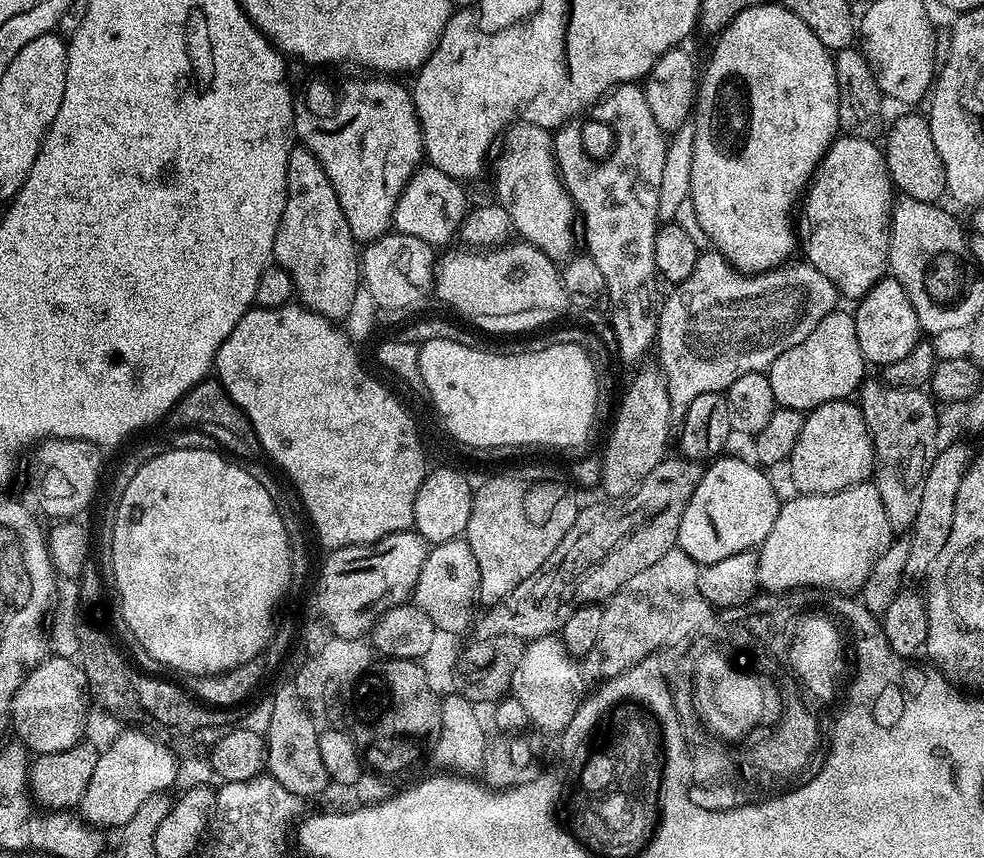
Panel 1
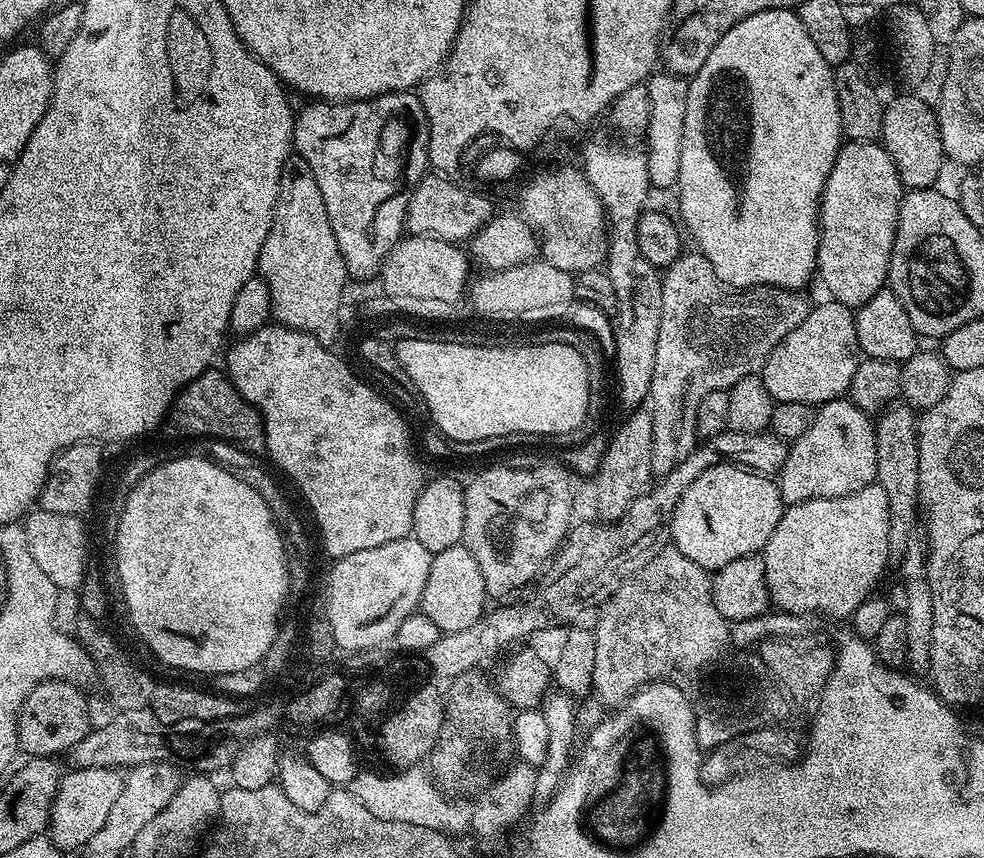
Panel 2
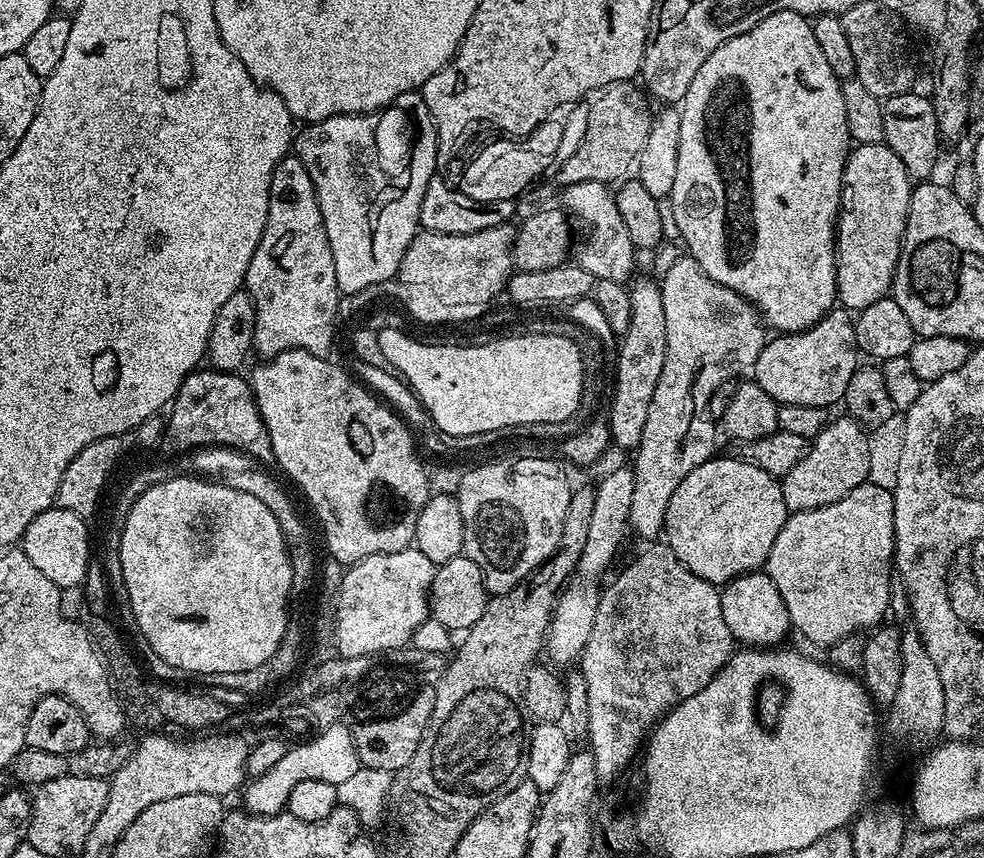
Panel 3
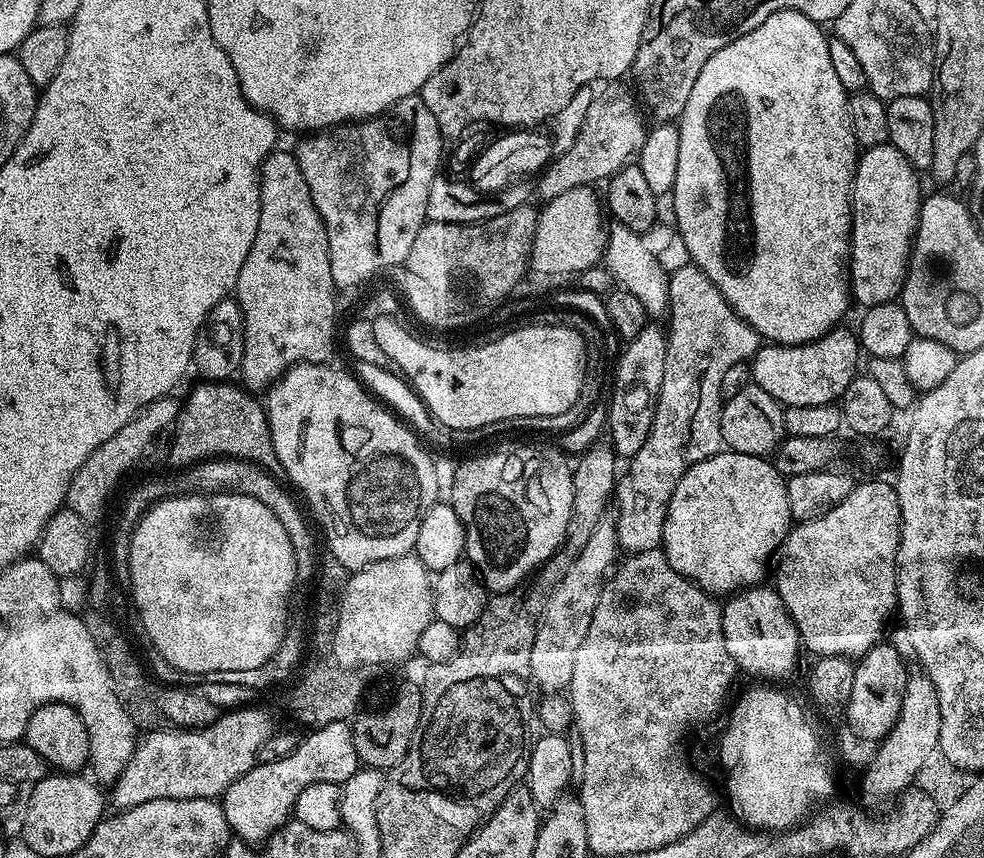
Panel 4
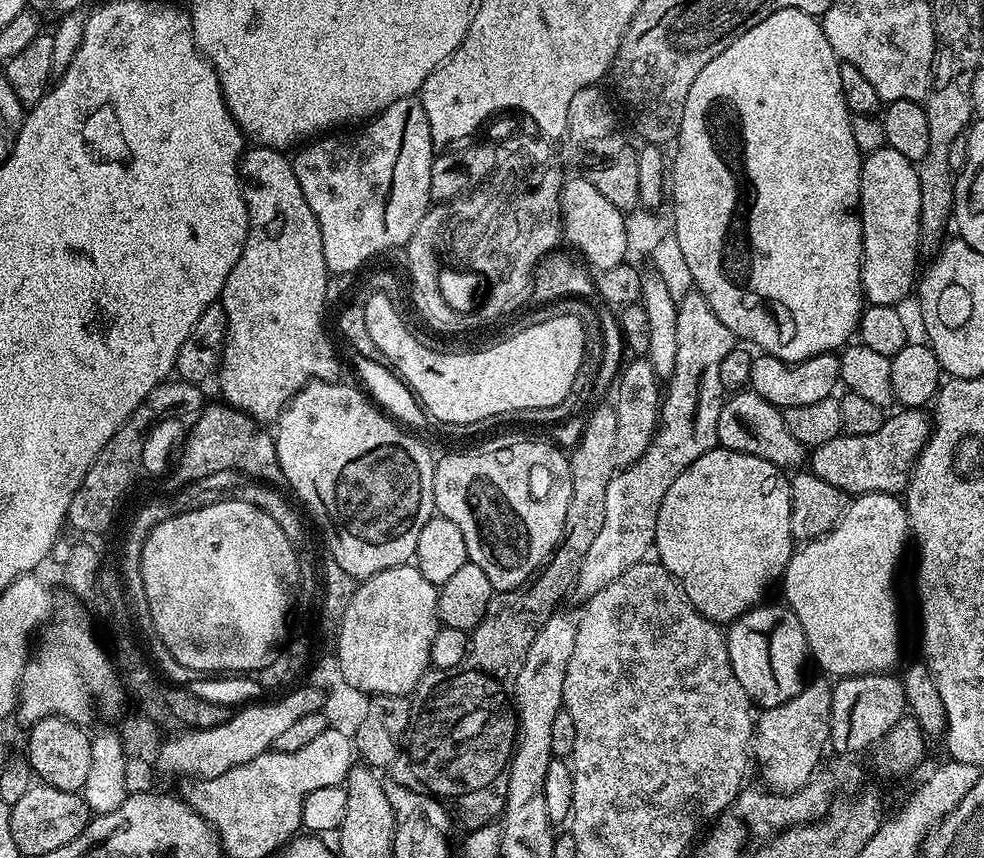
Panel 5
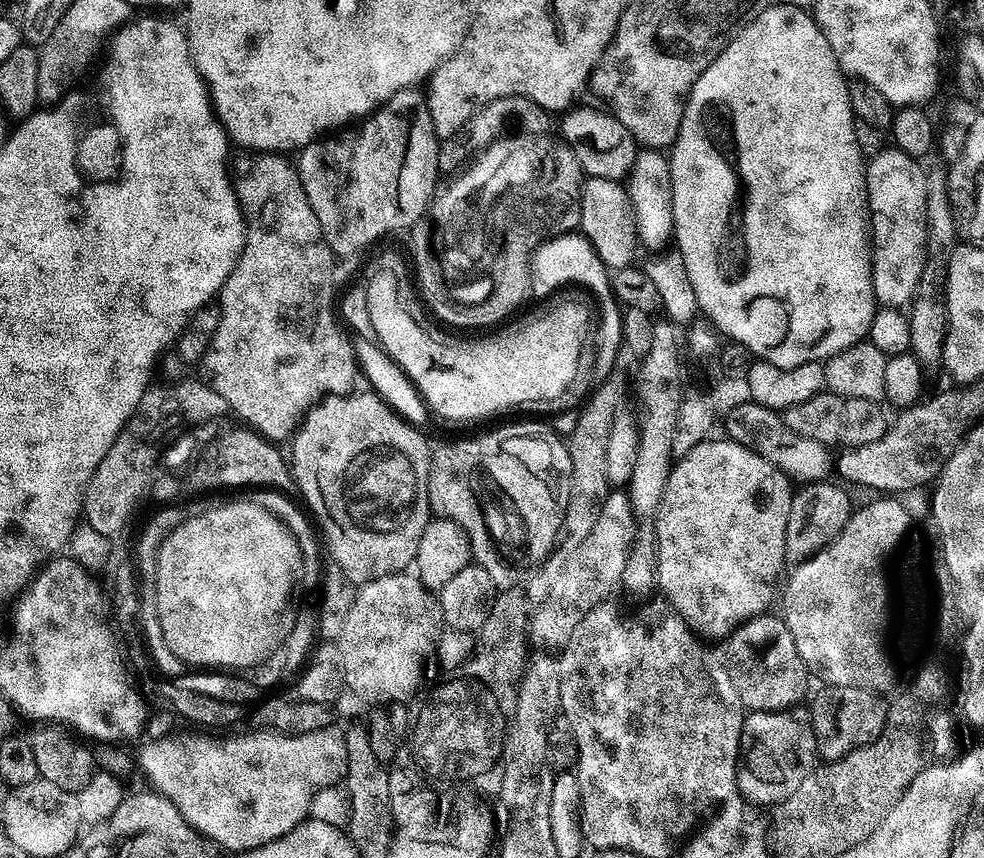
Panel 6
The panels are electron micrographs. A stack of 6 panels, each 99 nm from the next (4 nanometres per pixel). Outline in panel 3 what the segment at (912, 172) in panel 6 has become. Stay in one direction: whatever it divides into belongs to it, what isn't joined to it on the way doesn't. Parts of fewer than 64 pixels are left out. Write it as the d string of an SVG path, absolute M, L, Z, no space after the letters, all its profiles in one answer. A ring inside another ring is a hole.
M856 144L849 151L844 167L844 187L840 193L840 214L836 217L836 295L843 307L859 310L874 306L874 302L891 293L913 187L914 181L906 166L902 166L902 158L898 158L887 144Z

